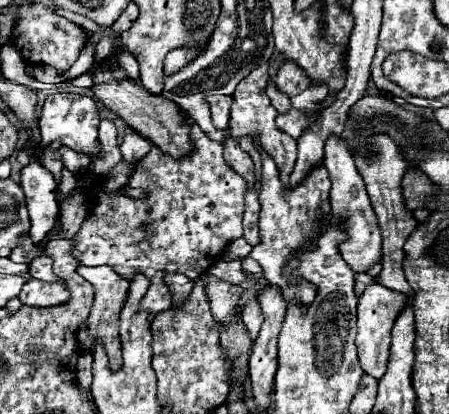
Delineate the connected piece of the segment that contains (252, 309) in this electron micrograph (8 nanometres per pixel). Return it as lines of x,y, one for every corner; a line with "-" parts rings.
257,298
253,300
247,300
243,304
243,322
251,334
251,340
255,340
255,336
259,334
259,328
263,324
263,312
261,312
261,306
257,302

